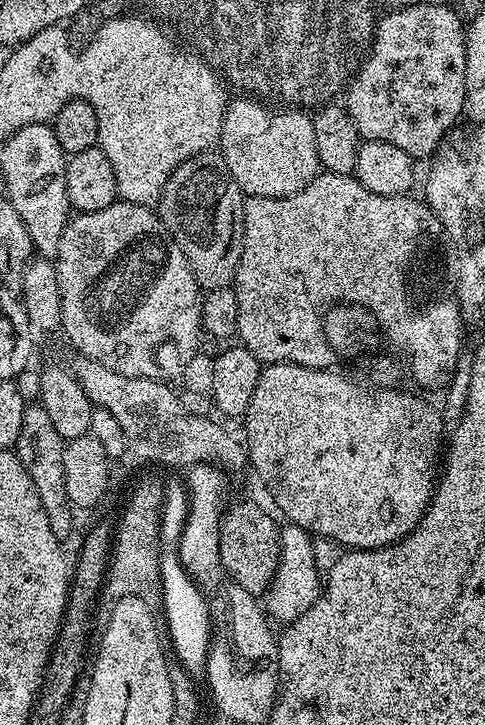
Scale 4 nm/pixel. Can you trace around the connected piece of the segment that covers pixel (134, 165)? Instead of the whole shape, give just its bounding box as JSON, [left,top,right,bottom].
[80,20,225,205]

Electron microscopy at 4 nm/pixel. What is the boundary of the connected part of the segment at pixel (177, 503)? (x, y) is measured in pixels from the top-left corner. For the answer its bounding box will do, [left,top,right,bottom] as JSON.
[160,477,212,682]

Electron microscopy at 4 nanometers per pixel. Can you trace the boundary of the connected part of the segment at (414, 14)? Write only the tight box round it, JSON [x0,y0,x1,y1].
[344,2,468,160]

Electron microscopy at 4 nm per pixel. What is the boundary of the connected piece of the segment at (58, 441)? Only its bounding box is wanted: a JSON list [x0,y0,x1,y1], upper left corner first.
[14,402,74,542]

